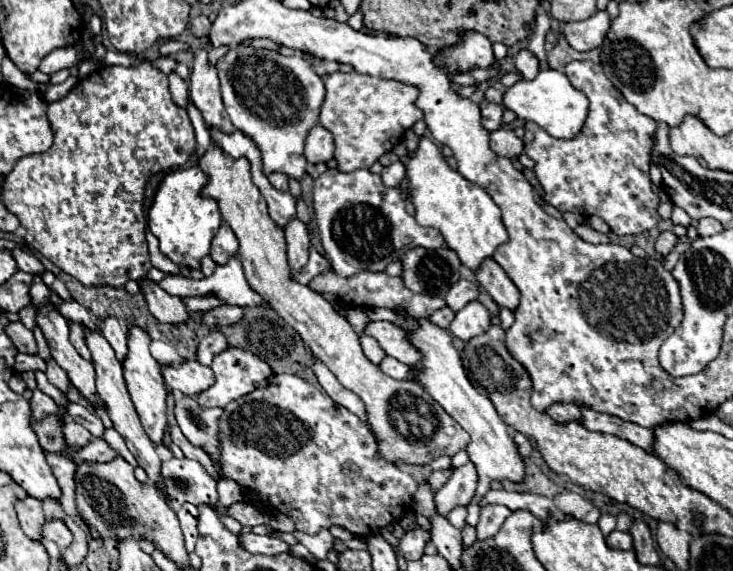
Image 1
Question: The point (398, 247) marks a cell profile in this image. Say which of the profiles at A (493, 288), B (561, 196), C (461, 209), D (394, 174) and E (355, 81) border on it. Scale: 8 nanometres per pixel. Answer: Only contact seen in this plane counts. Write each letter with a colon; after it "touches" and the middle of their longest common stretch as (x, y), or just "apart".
A: apart
B: apart
C: touches (431, 226)
D: touches (385, 183)
E: touches (352, 171)

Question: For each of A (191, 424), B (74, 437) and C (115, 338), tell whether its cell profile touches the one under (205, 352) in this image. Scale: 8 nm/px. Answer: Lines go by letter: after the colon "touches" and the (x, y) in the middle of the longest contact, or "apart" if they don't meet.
A: apart
B: apart
C: apart

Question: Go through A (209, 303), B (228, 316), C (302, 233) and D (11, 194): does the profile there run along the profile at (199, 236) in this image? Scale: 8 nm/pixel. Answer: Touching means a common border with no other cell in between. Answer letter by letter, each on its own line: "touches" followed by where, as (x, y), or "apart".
A: apart
B: apart
C: apart
D: touches (174, 169)

